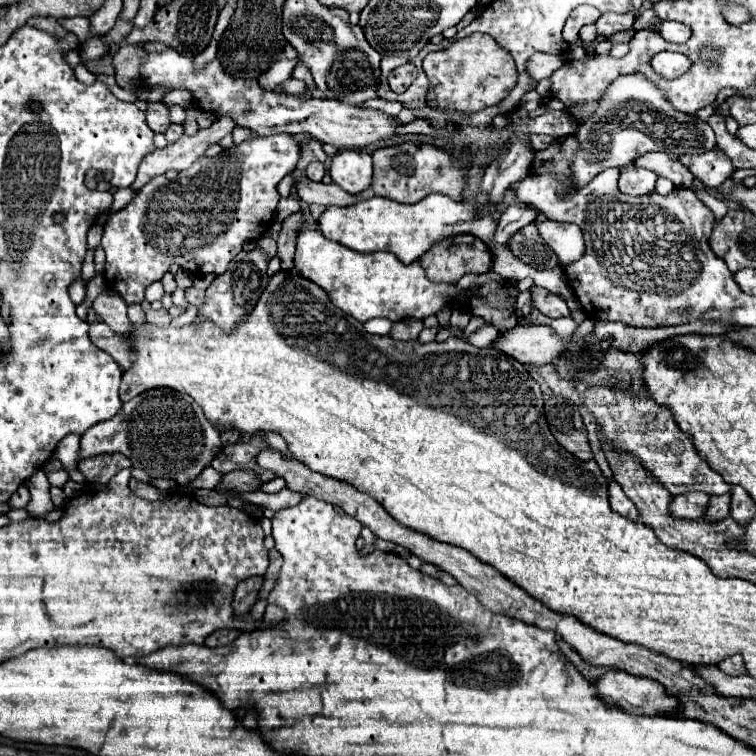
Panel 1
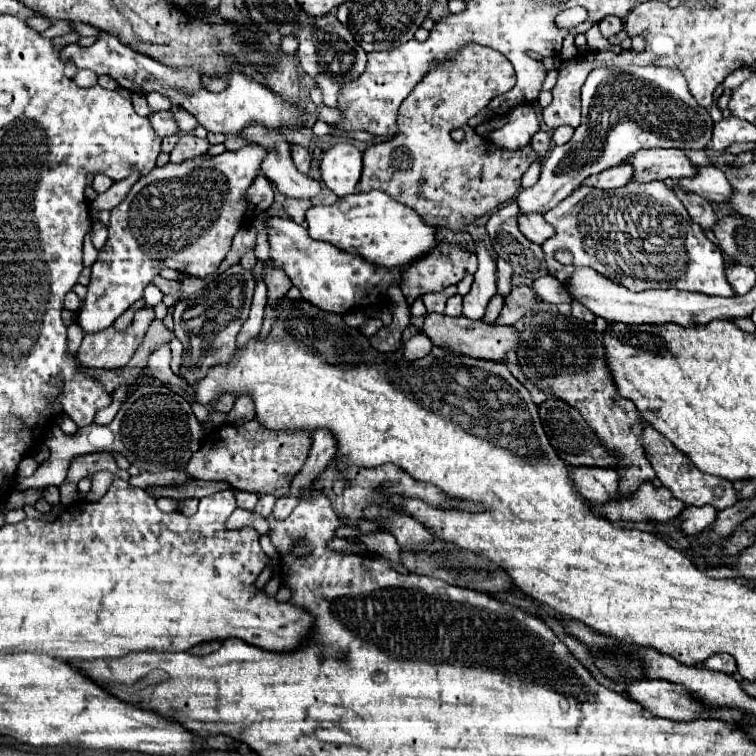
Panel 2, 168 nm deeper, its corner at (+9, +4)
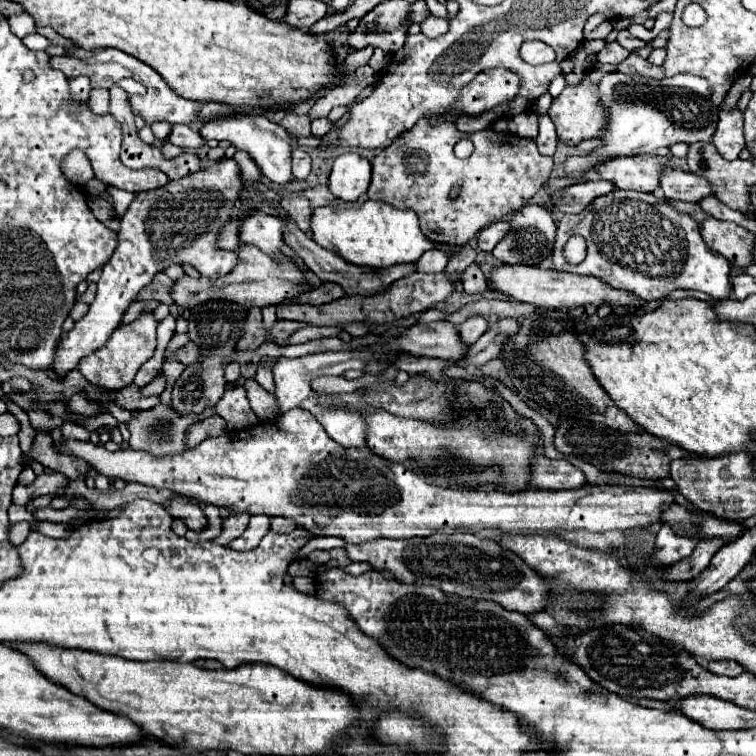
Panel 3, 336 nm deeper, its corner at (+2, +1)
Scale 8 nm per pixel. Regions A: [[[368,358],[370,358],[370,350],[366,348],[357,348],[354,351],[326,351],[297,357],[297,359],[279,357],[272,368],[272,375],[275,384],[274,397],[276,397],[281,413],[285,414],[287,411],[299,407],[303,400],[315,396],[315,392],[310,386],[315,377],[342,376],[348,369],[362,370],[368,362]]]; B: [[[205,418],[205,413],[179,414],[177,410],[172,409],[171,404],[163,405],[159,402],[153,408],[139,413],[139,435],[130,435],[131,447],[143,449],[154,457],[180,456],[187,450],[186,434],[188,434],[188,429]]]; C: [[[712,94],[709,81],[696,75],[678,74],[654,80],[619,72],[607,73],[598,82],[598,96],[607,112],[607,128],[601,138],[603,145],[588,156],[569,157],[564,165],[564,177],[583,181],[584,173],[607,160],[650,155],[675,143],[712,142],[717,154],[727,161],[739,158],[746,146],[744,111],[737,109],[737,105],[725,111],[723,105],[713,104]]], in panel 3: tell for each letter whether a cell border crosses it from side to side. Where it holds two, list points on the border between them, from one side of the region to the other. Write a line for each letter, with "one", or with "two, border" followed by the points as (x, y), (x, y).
A: one
B: one
C: two, border (720, 106), (716, 126), (712, 133), (712, 141)

